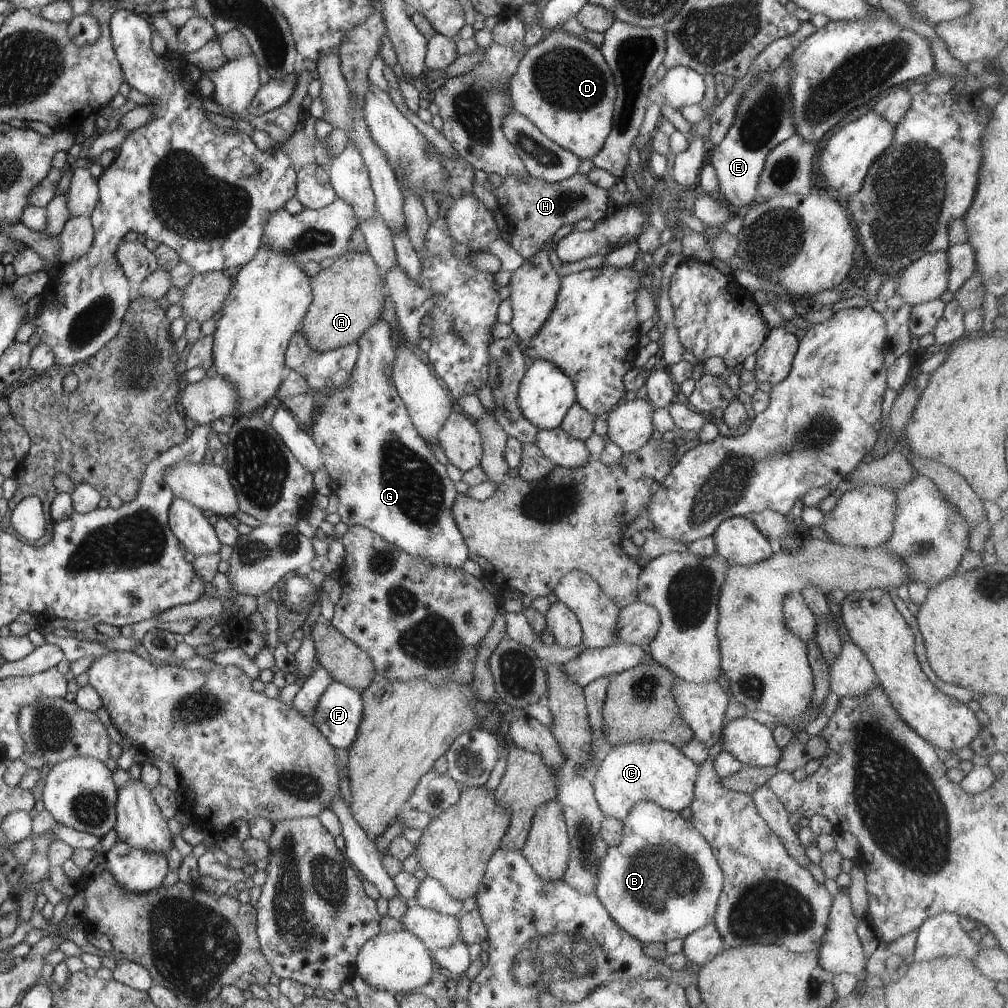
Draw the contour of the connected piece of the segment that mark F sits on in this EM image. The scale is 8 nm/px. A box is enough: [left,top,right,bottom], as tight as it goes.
[311,680,363,750]

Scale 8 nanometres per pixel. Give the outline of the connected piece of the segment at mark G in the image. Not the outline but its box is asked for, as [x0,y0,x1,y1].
[308,319,469,567]

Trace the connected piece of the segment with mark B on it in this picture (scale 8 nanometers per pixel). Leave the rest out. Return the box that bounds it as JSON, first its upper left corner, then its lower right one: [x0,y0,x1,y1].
[595,801,724,944]

